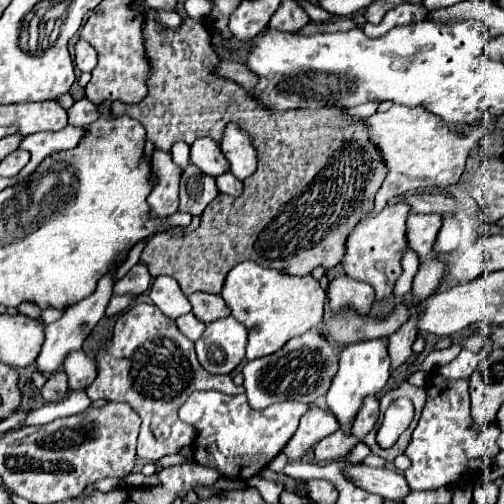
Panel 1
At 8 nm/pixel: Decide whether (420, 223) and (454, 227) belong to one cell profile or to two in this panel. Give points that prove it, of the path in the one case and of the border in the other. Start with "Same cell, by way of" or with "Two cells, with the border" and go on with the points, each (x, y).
Two cells, with the border (434, 254), (434, 245), (436, 239), (438, 238), (440, 227), (443, 225), (442, 217)

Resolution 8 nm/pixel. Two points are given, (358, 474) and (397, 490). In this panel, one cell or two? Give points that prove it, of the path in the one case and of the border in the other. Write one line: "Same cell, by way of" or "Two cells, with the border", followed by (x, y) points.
Same cell, by way of (378, 482)

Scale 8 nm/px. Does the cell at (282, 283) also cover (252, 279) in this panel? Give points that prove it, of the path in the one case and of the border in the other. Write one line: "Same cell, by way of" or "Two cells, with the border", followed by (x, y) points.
Same cell, by way of (259, 301)

